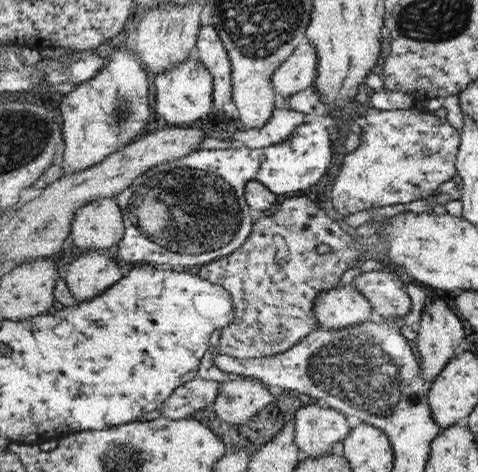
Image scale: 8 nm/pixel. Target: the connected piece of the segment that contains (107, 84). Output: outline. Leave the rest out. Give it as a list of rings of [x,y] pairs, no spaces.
[[[128,37],[127,44],[116,48],[108,60],[109,62],[94,79],[81,83],[71,94],[62,96],[60,111],[64,117],[64,129],[66,129],[67,149],[63,163],[66,176],[90,169],[106,161],[113,153],[124,151],[146,134],[146,125],[150,123],[150,117],[152,117],[150,75],[134,47],[133,40]]]

